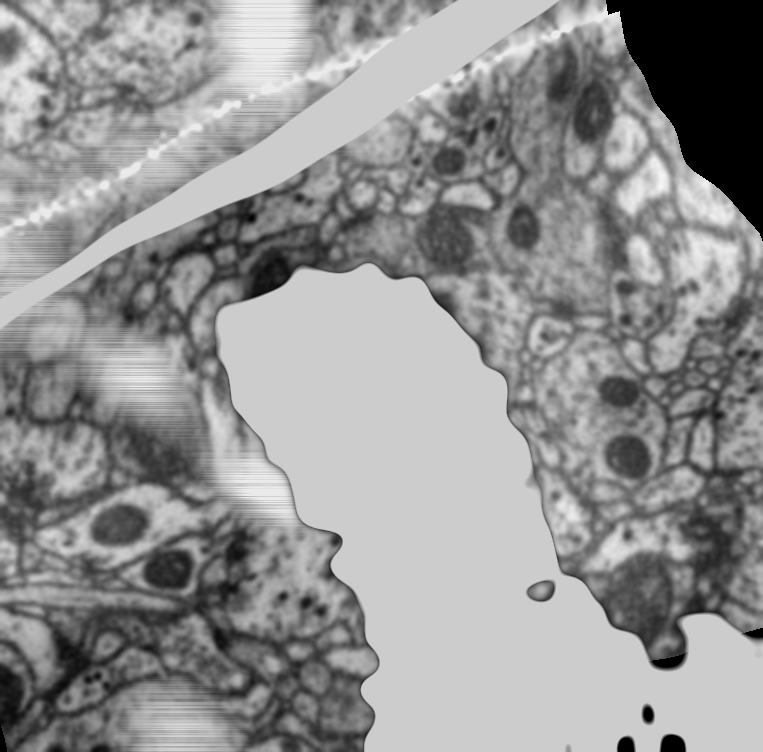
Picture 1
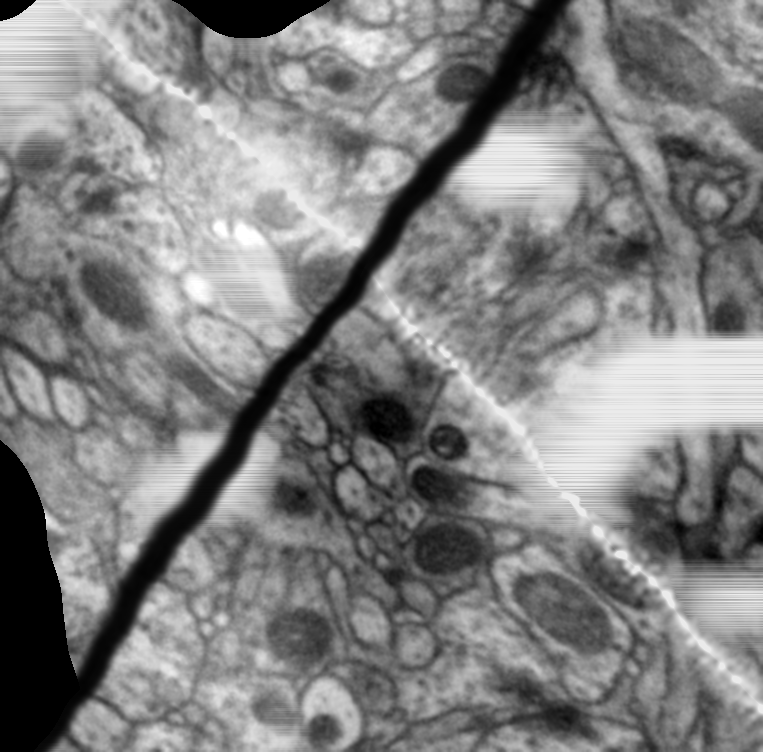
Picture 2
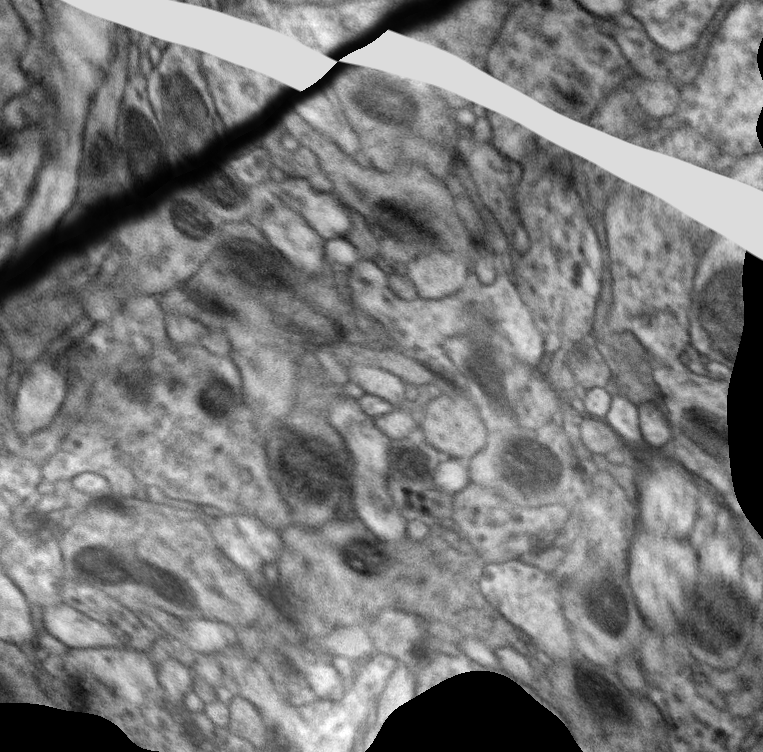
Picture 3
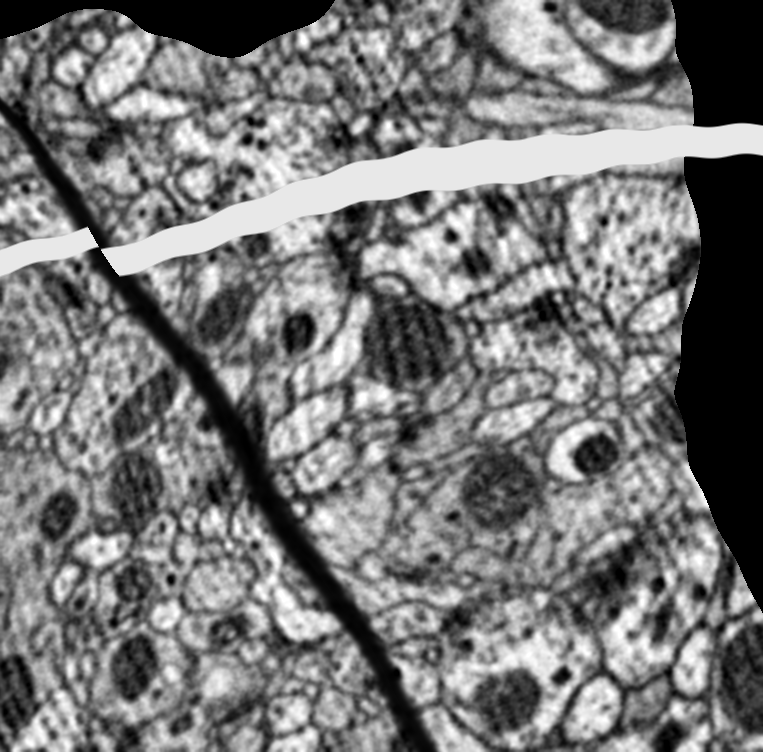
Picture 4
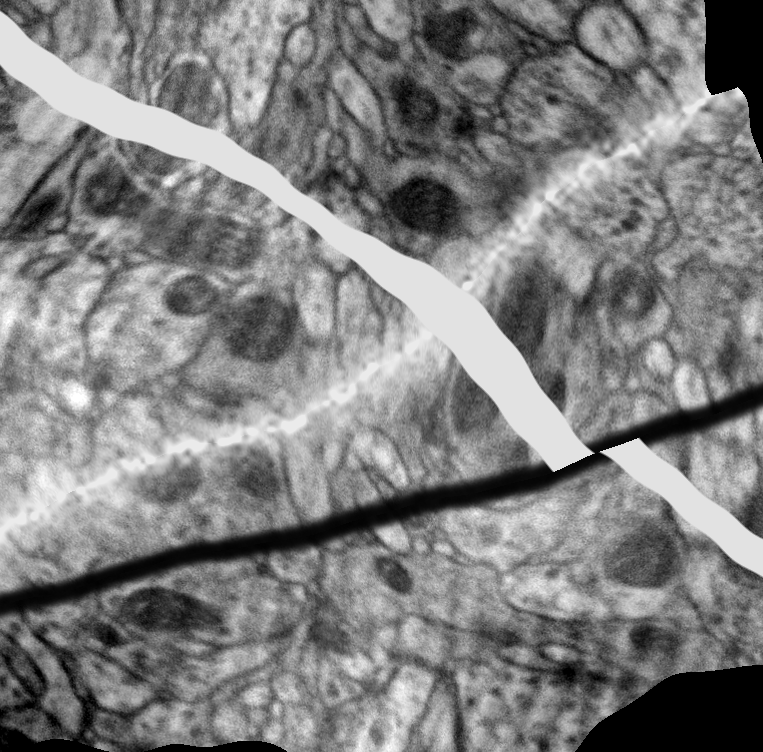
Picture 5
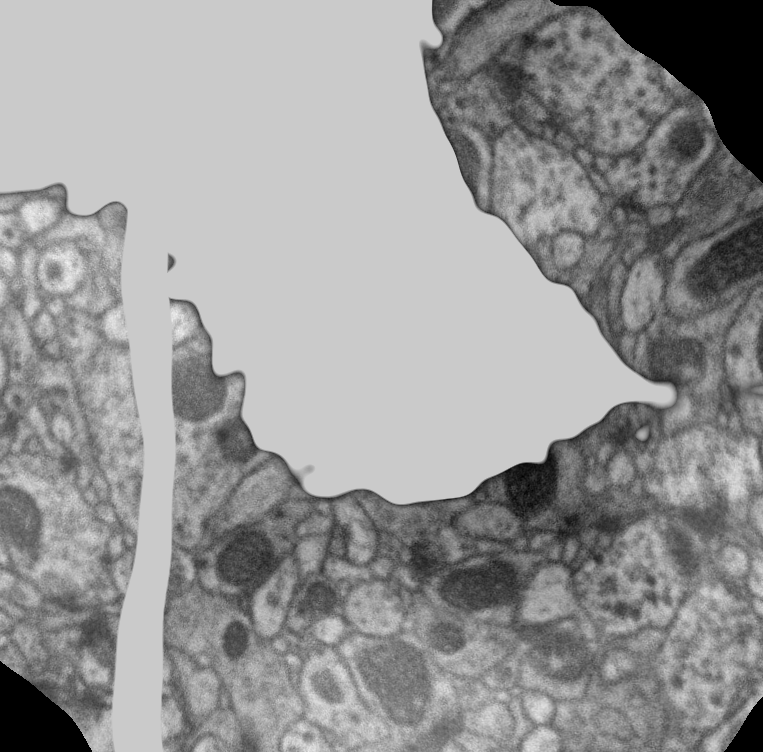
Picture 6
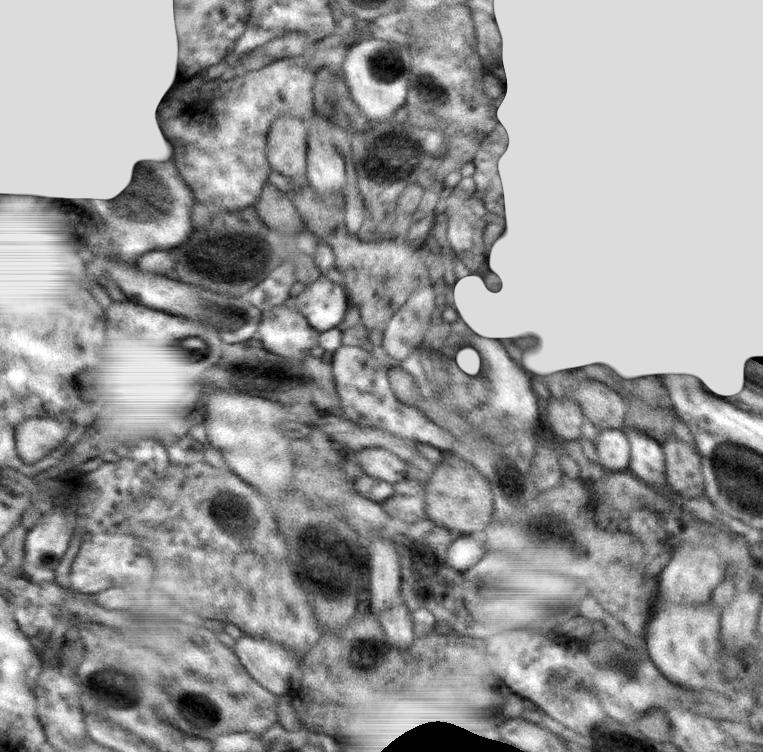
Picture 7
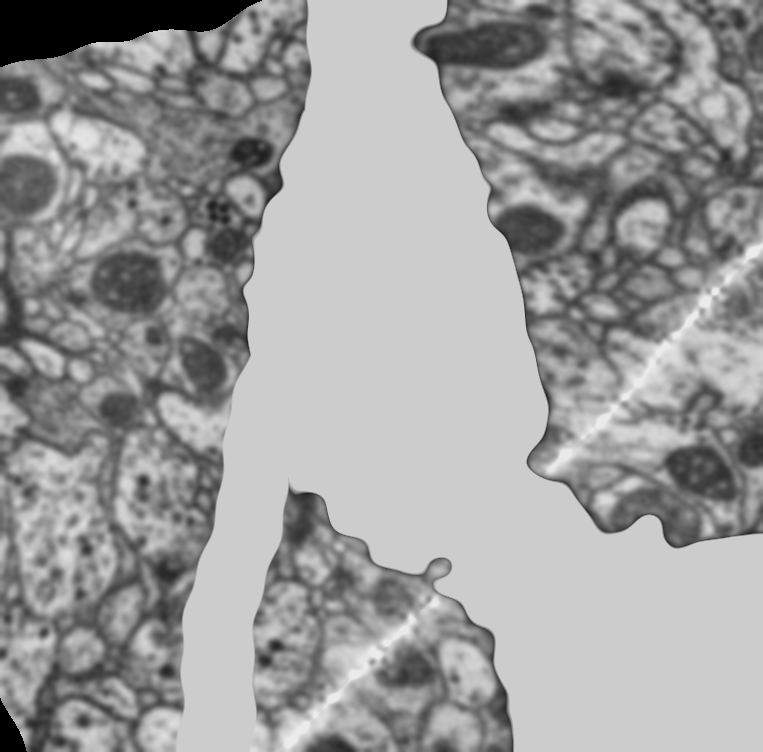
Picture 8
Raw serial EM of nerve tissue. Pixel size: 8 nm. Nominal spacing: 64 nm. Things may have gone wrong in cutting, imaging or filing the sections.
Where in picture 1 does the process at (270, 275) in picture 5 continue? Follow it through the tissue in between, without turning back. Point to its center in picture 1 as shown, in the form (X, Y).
(193, 269)

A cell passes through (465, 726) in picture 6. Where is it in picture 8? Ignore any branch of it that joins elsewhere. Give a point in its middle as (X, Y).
(70, 336)

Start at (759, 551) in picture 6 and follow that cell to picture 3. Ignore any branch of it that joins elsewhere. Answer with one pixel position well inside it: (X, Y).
(660, 98)

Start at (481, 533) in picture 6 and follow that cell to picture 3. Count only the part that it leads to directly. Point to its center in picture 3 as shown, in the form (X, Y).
(437, 275)

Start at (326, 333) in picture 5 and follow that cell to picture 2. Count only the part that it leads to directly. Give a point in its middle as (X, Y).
(379, 464)

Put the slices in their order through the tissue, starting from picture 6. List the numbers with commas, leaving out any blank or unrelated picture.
6, 5, 8, 3, 2, 7, 1, 4

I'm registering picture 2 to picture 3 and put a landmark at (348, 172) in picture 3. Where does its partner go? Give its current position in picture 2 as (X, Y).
(335, 541)

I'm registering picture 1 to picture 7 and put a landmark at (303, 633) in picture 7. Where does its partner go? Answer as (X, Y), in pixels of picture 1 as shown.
(507, 286)

